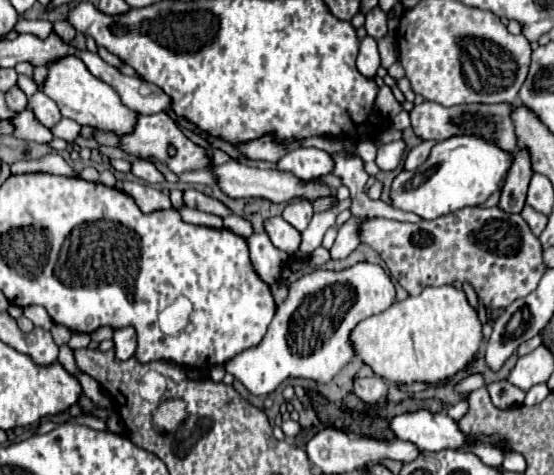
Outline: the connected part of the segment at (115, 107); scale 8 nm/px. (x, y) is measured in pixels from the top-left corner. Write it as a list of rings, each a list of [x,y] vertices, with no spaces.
[[[73,54],[59,58],[57,62],[51,62],[47,66],[47,78],[43,82],[43,92],[57,102],[63,116],[79,124],[89,124],[99,130],[109,130],[113,134],[125,134],[125,132],[131,132],[137,122],[137,114],[129,110],[125,104],[121,104],[119,94],[109,84],[89,74],[81,58],[73,58]]]

